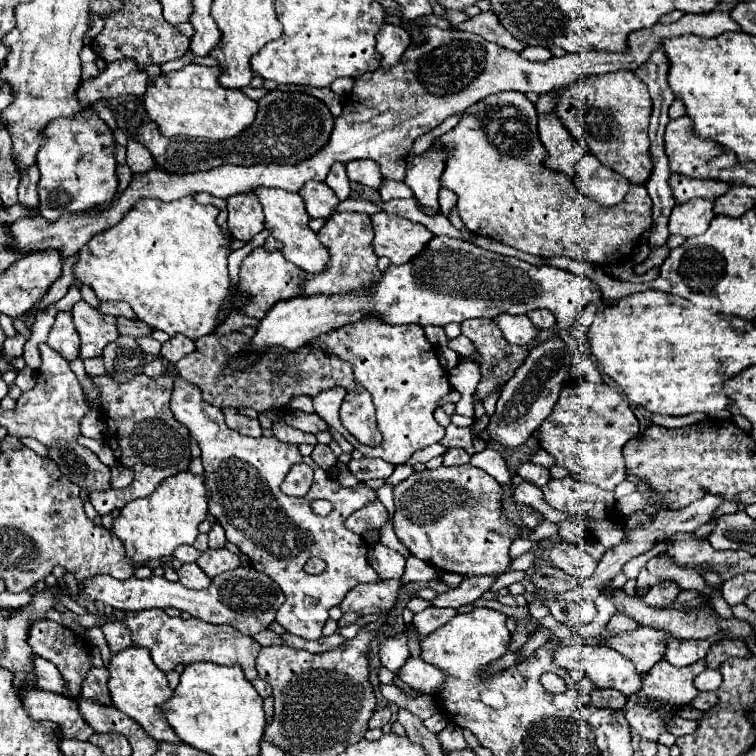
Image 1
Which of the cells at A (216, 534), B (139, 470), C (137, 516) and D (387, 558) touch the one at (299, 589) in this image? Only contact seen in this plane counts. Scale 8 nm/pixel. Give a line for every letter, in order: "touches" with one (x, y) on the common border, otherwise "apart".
A: touches (223, 529)
B: touches (173, 412)
C: touches (206, 493)
D: touches (371, 564)

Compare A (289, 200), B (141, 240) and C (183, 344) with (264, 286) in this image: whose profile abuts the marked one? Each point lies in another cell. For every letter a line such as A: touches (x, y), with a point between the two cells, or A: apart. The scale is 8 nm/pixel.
A: touches (292, 262)
B: touches (242, 296)
C: apart

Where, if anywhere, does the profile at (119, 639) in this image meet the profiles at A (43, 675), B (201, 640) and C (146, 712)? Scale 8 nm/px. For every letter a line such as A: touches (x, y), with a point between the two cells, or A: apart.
A: apart
B: touches (129, 632)
C: touches (122, 649)

